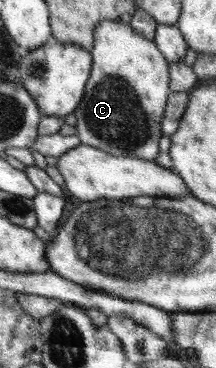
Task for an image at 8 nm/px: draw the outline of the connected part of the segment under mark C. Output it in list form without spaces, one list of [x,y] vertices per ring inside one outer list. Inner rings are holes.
[[[102,21],[95,31],[95,47],[91,50],[94,64],[87,91],[74,112],[76,136],[82,144],[96,146],[115,157],[138,157],[149,161],[157,158],[161,125],[167,111],[169,95],[169,63],[156,42],[137,33],[127,22]]]

